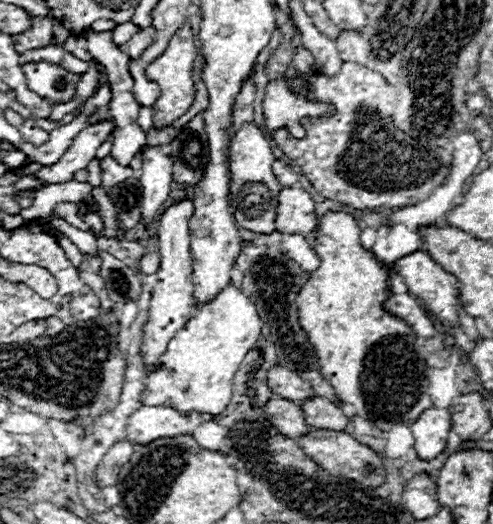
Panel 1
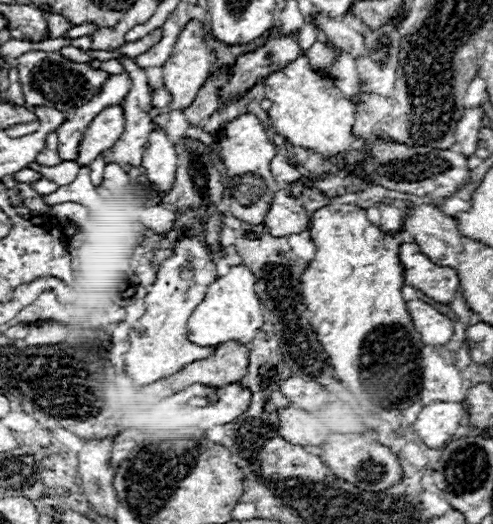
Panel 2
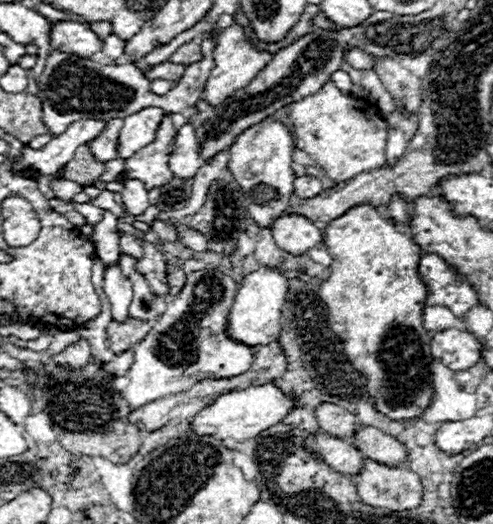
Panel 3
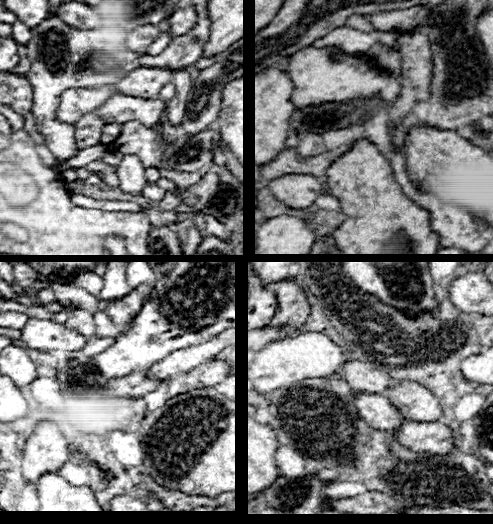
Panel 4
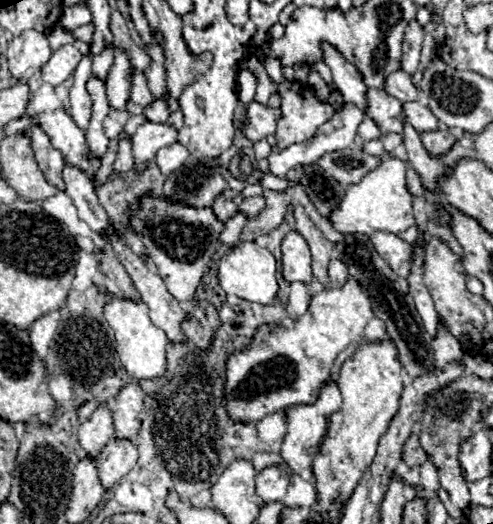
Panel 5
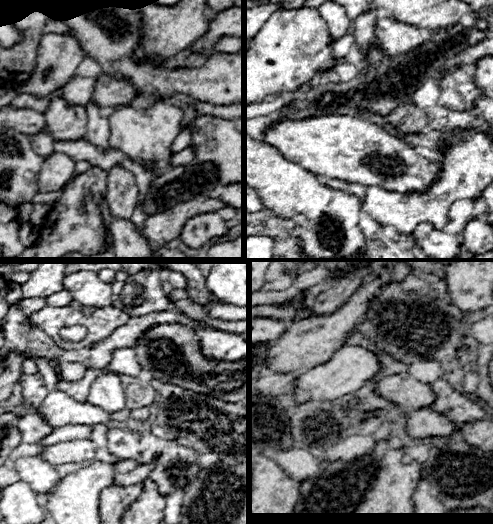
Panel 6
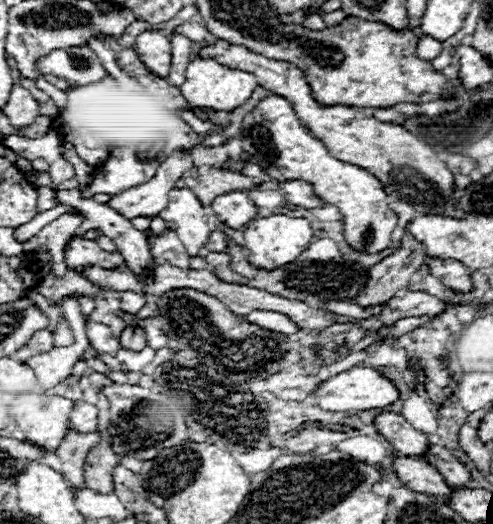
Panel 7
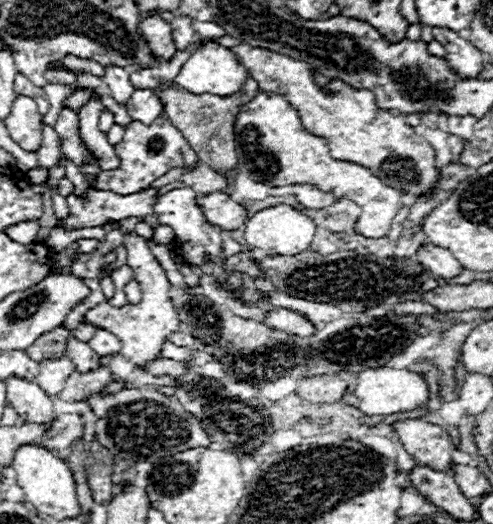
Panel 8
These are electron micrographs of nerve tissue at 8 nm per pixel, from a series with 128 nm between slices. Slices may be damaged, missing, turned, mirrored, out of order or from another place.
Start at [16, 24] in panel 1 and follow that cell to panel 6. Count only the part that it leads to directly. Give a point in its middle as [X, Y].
[32, 123]

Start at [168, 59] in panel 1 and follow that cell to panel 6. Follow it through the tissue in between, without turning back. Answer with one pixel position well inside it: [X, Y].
[168, 31]

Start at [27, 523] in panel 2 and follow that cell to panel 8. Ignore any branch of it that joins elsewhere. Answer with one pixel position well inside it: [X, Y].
[25, 396]

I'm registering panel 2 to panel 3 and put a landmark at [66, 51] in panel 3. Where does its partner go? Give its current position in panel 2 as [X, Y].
[39, 43]

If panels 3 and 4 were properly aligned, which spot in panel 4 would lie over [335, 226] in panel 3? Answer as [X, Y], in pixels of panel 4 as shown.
[342, 179]

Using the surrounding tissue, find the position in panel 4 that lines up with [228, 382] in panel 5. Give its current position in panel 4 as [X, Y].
[384, 281]

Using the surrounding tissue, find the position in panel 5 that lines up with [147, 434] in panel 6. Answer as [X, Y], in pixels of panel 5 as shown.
[102, 180]

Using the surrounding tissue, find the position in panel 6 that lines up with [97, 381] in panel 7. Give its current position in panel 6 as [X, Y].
[116, 444]

